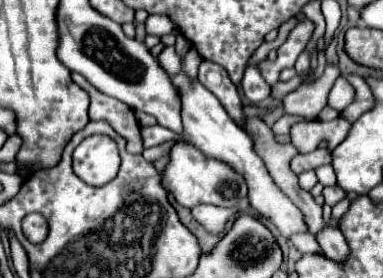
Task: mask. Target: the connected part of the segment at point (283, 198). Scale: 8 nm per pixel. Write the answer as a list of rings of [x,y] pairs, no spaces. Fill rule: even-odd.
[[[179,71],[177,75],[171,75],[169,79],[175,85],[175,89],[179,91],[184,132],[178,136],[177,133],[171,133],[165,127],[141,127],[141,139],[143,139],[145,149],[155,147],[155,145],[165,143],[165,141],[187,139],[197,149],[201,149],[205,155],[217,157],[217,159],[229,163],[231,167],[235,167],[235,171],[243,173],[245,181],[249,185],[251,205],[261,215],[269,217],[285,237],[291,237],[293,233],[299,233],[299,231],[307,231],[307,227],[303,227],[303,213],[293,205],[293,201],[287,195],[283,195],[279,191],[279,187],[275,187],[267,167],[263,165],[263,159],[253,149],[251,137],[241,127],[237,127],[237,123],[233,119],[229,119],[227,111],[223,111],[223,105],[215,99],[215,95],[211,95],[211,91],[207,91],[197,79],[191,79],[191,77],[187,79],[187,75],[183,71]]]

